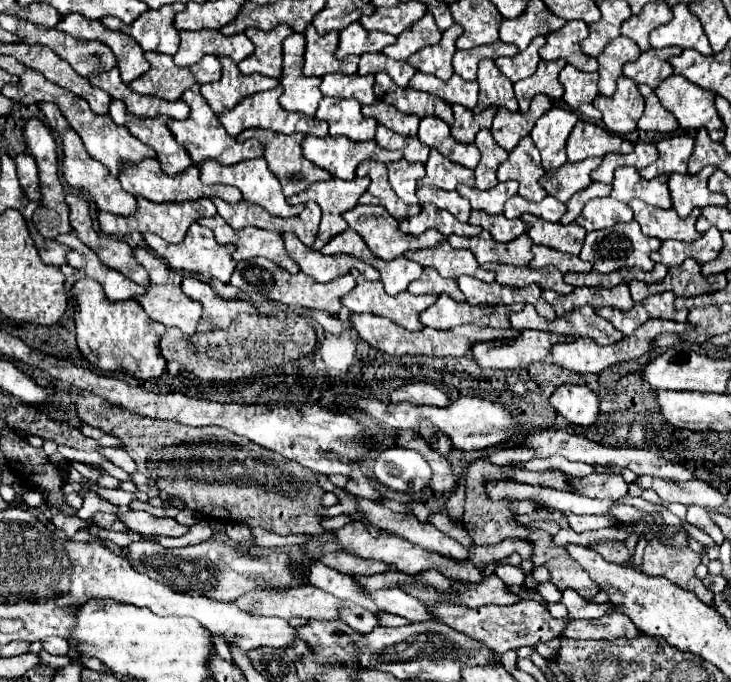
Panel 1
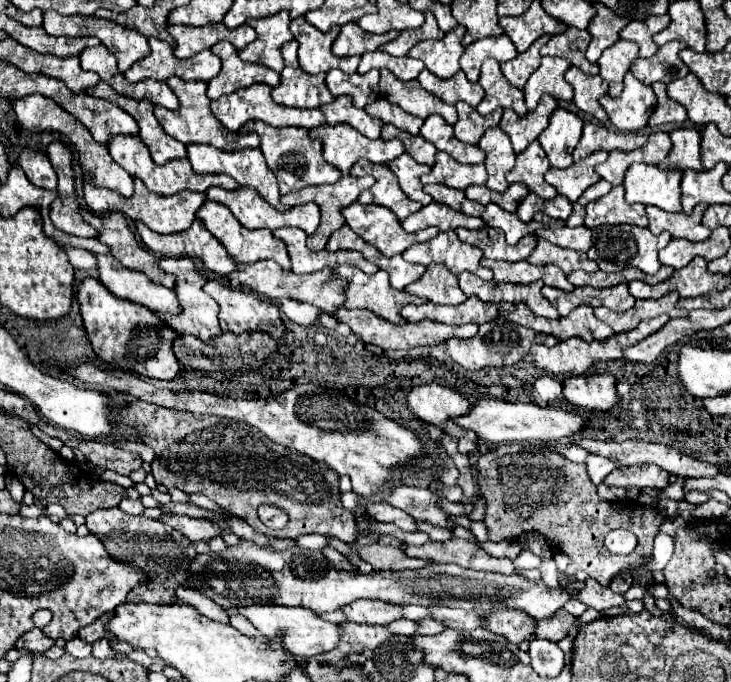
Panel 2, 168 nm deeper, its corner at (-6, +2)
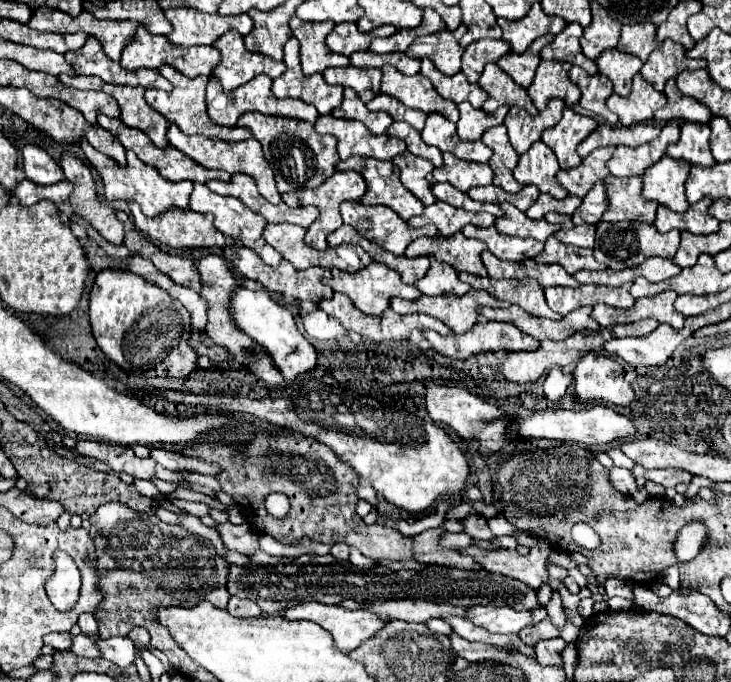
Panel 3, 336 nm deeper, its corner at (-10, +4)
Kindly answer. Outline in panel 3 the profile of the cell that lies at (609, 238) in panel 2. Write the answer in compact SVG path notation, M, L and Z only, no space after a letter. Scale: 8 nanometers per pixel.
M600 222L596 228L598 228L598 232L596 232L596 244L594 244L594 258L612 270L624 270L630 266L638 266L652 256L672 258L678 250L678 244L680 244L678 230L670 230L668 234L660 234L650 224L634 224L634 222L606 224L606 222Z

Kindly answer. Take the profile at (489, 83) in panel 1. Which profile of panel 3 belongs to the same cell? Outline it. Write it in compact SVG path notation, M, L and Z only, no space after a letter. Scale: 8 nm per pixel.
M488 64L478 80L478 84L488 92L488 100L484 102L482 110L484 112L494 112L498 106L520 106L524 108L528 114L538 114L538 110L534 108L526 88L518 86L498 64Z

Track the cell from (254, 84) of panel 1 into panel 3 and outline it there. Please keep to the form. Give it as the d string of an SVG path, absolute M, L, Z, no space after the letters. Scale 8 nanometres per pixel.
M236 30L220 36L214 46L220 50L222 62L214 68L212 76L222 84L224 90L234 90L234 86L242 86L258 74L266 74L274 80L286 70L284 62L276 62L262 54L248 52L244 48L242 36Z

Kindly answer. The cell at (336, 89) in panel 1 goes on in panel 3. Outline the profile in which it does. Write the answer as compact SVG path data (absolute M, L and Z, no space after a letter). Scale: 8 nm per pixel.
M326 68L324 70L324 80L328 84L338 84L338 86L350 86L358 92L364 104L368 104L374 96L380 94L380 68Z

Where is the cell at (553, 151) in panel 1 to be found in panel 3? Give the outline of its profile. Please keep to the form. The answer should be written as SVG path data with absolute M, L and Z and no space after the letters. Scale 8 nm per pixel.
M564 108L562 120L554 126L544 130L542 142L554 150L560 168L574 168L582 162L582 158L576 154L576 146L598 126L598 122L590 116L578 114L570 108Z

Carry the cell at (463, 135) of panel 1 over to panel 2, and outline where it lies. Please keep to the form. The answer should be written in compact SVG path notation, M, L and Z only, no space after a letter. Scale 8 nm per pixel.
M458 102L456 110L458 110L458 122L454 124L454 136L464 144L476 144L486 132L484 116L480 116L476 108L468 106L466 102Z

